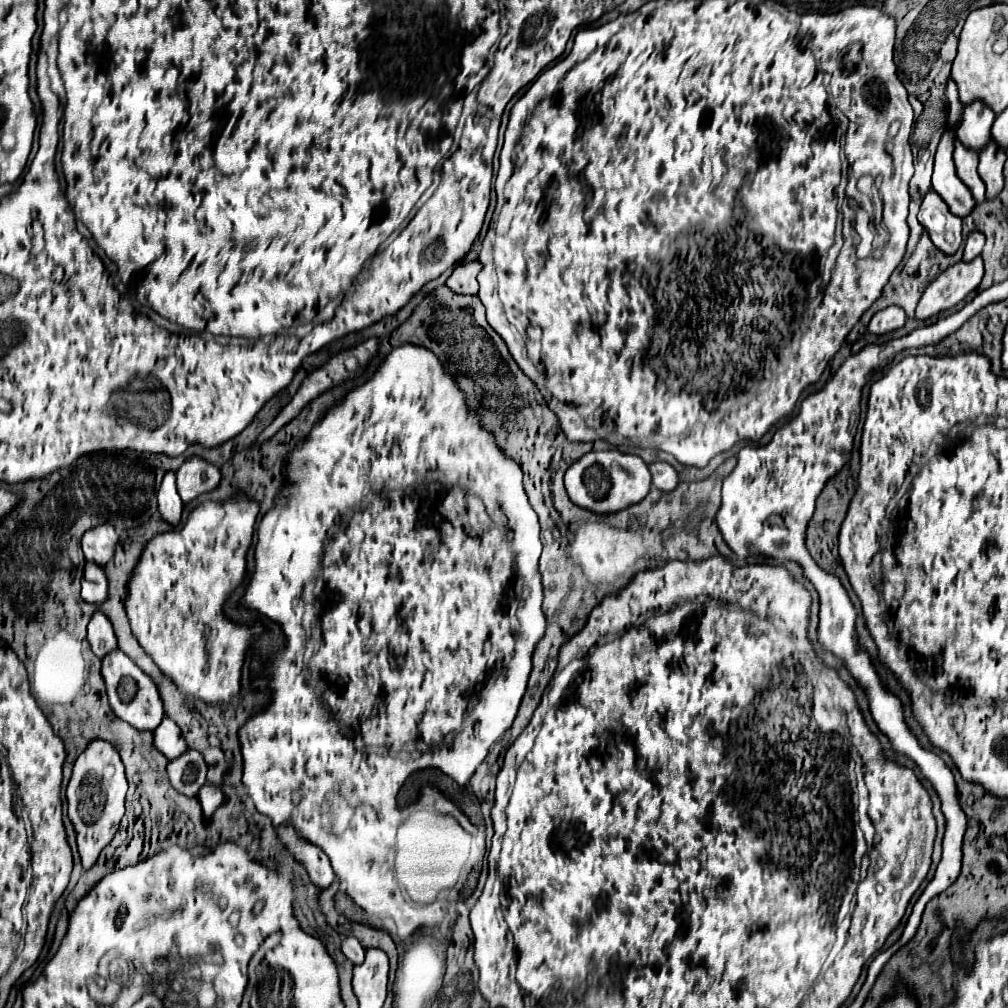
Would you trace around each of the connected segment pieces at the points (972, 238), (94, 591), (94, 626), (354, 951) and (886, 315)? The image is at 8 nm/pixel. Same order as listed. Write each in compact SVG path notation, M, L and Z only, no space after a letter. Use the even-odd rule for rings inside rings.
M973 230L969 234L969 238L967 238L965 252L963 252L963 260L967 262L967 260L973 260L975 256L979 256L981 250L983 250L983 246L985 246L985 236L979 230Z
M85 562L85 574L81 580L81 596L87 602L99 604L107 598L107 578L101 566L97 566L95 562Z
M95 610L95 614L91 616L89 628L87 628L87 640L91 644L93 654L99 658L103 658L107 652L117 648L117 638L113 634L113 626L111 626L109 618L105 618L105 614L101 614L99 610Z
M347 936L347 938L341 942L341 950L343 950L343 954L345 954L353 964L363 962L363 946L361 946L353 936Z
M889 306L885 310L879 310L871 322L869 322L869 332L873 334L885 334L891 330L897 330L905 324L905 310L901 306Z

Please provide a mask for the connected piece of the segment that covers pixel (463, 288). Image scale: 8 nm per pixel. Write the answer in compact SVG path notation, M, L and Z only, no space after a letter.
M471 260L471 262L459 262L453 274L447 280L447 286L459 294L477 294L479 292L479 282L477 274L481 272L481 262Z

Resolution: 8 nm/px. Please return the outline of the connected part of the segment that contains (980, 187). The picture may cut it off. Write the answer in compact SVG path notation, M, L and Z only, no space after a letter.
M957 142L953 160L955 160L957 176L959 176L961 182L971 190L975 202L977 202L977 204L985 202L985 184L983 184L983 180L981 180L981 176L979 176L979 172L977 172L977 162L979 162L977 152L967 150L965 146L961 146L961 144Z

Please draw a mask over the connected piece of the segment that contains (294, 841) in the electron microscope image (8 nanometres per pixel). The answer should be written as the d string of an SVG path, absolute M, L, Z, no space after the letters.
M279 826L276 831L285 850L307 870L311 882L319 888L327 888L333 882L335 874L331 870L329 858L321 852L321 848L299 838L291 826Z

